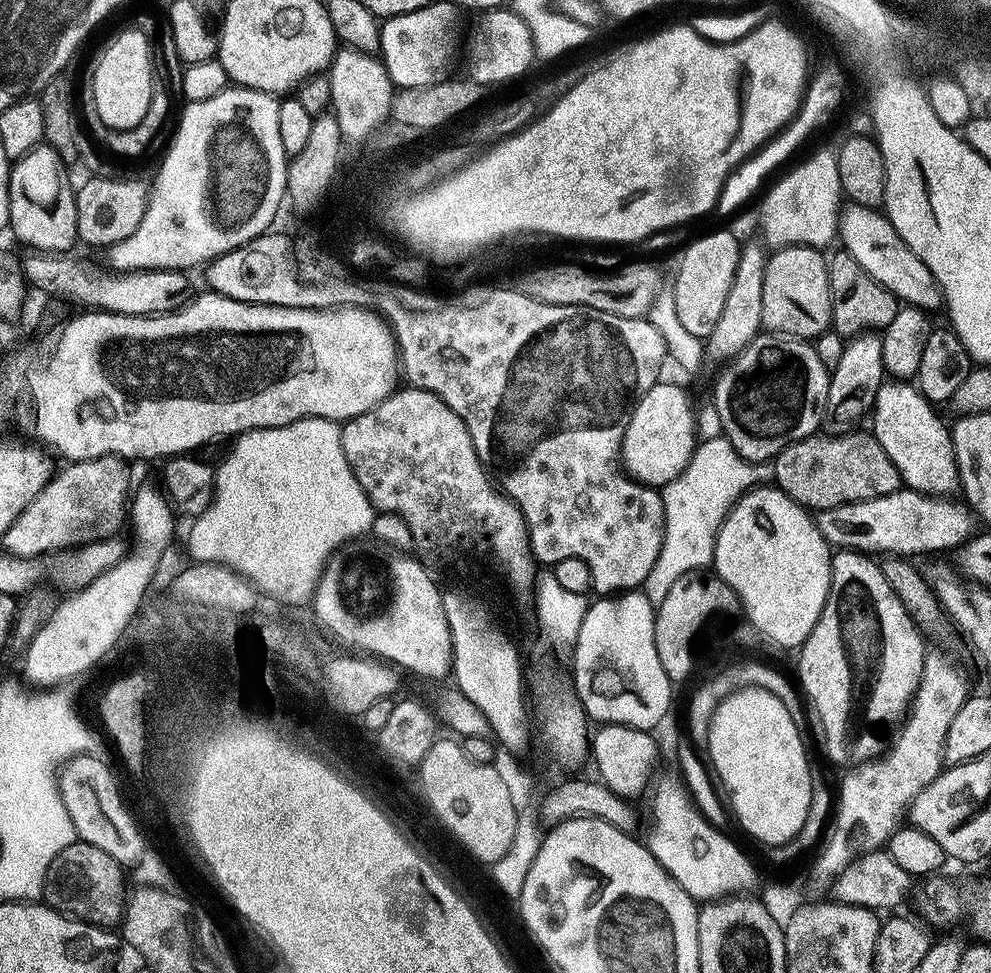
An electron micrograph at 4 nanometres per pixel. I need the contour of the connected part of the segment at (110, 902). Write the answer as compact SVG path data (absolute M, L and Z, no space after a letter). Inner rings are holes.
M77 838L50 862L44 879L43 903L86 924L115 929L115 924L117 927L123 921L126 907L124 872L122 865L110 858L106 850L98 850L98 846L90 846Z

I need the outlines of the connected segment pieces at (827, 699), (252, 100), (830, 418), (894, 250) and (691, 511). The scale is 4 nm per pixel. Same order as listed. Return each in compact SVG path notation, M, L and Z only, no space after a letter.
M836 550L832 552L832 585L830 586L830 590L828 591L828 597L826 598L826 602L822 606L822 614L818 618L818 622L814 626L814 630L810 630L810 634L807 638L804 639L803 644L800 645L798 649L798 655L800 655L800 684L799 687L802 689L804 687L803 695L806 697L808 695L808 700L812 703L812 708L816 711L816 716L820 719L820 728L824 731L824 748L828 751L828 756L833 760L836 764L848 764L847 766L859 766L862 764L868 763L869 760L875 760L877 756L880 755L881 752L884 751L886 747L886 736L884 740L884 731L887 730L888 727L893 724L893 726L899 725L901 721L903 721L904 717L907 716L909 708L912 706L912 697L916 695L916 691L918 690L918 686L920 685L920 679L922 678L922 670L924 669L924 658L926 655L926 647L924 648L924 640L925 637L922 635L919 628L916 626L915 620L912 619L912 615L908 613L906 610L906 606L902 606L902 602L898 598L898 594L894 594L894 590L890 586L890 582L886 582L886 578L882 574L882 570L880 569L879 563L871 555L865 554L860 551L847 551L847 550Z
M229 86L222 94L214 94L214 98L206 98L206 102L194 102L185 107L185 112L180 116L180 125L172 136L172 145L156 172L156 181L151 181L148 194L148 209L142 214L142 222L138 222L138 230L130 234L122 242L113 244L107 249L107 267L117 272L143 272L149 268L175 268L177 270L189 270L195 264L207 265L216 257L226 254L235 248L241 248L246 242L265 235L278 220L278 206L284 200L286 190L286 178L288 177L289 153L284 153L284 136L280 133L280 104L275 95L270 92L259 92L257 88L242 88Z
M876 334L851 337L842 350L842 358L836 369L828 377L828 411L826 428L829 433L839 434L857 427L860 419L872 411L881 384L885 383L886 373L882 362L882 342Z
M845 203L839 216L838 240L839 243L844 243L841 244L843 251L852 256L854 262L858 262L858 266L862 266L862 270L866 270L866 274L870 274L870 278L878 282L878 286L886 286L886 290L890 290L890 294L894 294L896 299L905 305L923 308L929 314L935 313L935 308L939 309L943 305L944 295L940 293L938 282L930 274L930 270L926 270L926 262L922 262L922 258L918 258L918 254L914 254L914 250L910 250L906 242L902 242L898 230L894 230L894 226L883 211L867 208L861 204Z
M716 434L709 440L701 439L687 466L678 478L664 485L664 537L658 562L654 570L644 579L642 591L653 606L662 602L670 591L670 586L687 572L707 569L716 558L716 539L724 519L735 504L751 488L767 485L775 481L772 464L758 460L747 460L730 446L723 434Z

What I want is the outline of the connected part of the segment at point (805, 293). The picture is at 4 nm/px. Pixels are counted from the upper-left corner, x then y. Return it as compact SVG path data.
M795 244L775 249L765 262L762 278L761 322L769 333L815 341L832 326L828 260L819 248Z

